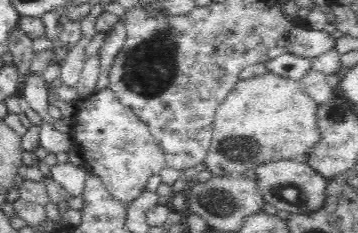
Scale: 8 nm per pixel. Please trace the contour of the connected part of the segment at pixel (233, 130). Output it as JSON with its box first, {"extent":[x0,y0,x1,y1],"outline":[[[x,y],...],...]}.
{"extent":[204,71,321,176],"outline":[[[269,71],[263,75],[240,79],[217,108],[212,142],[204,164],[215,176],[238,176],[247,170],[257,169],[259,165],[281,159],[303,161],[321,139],[316,120],[318,109],[319,104],[303,91],[299,80],[281,77]]]}

